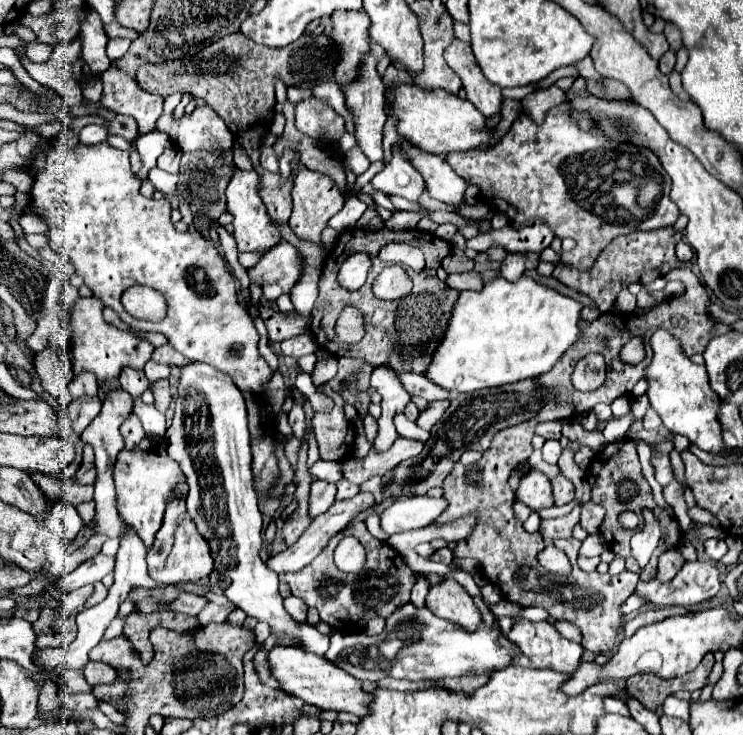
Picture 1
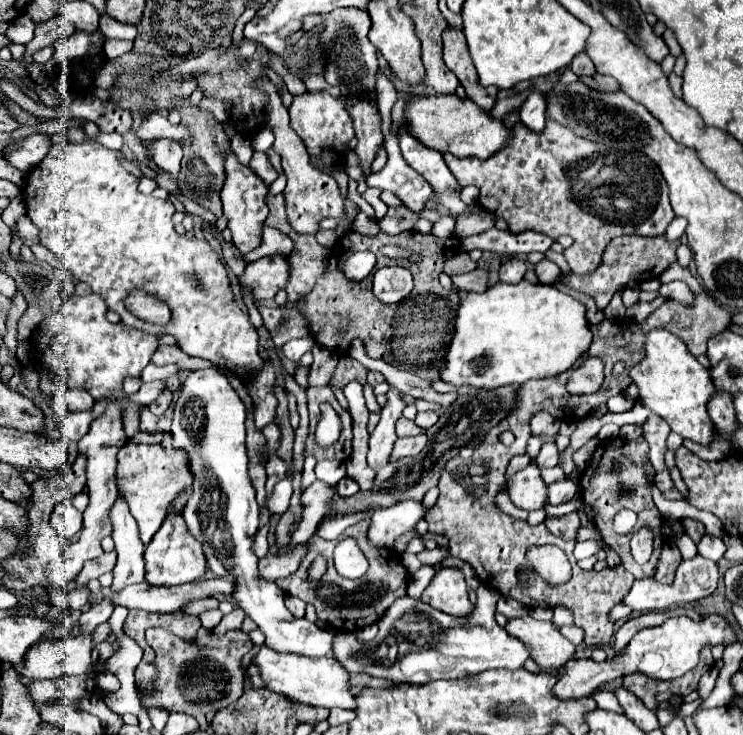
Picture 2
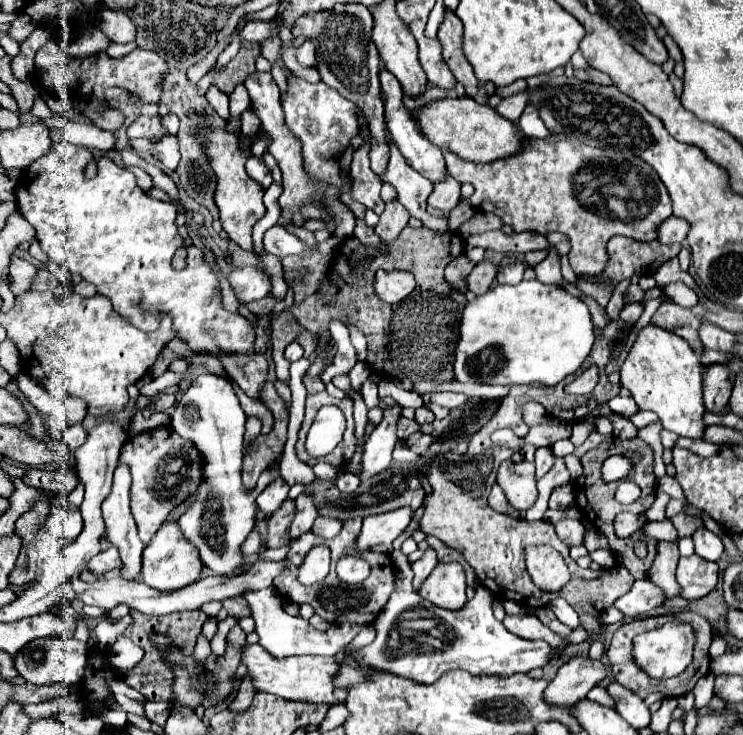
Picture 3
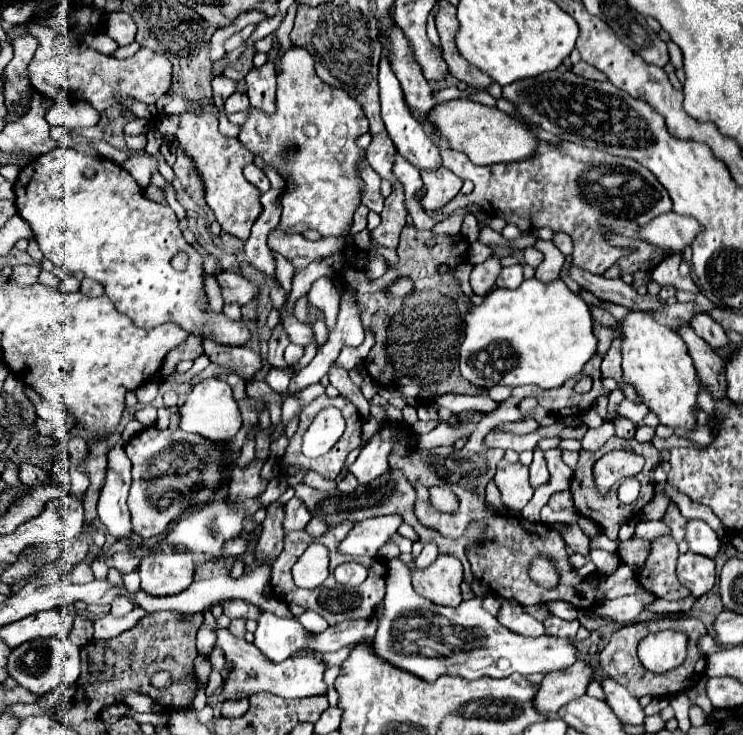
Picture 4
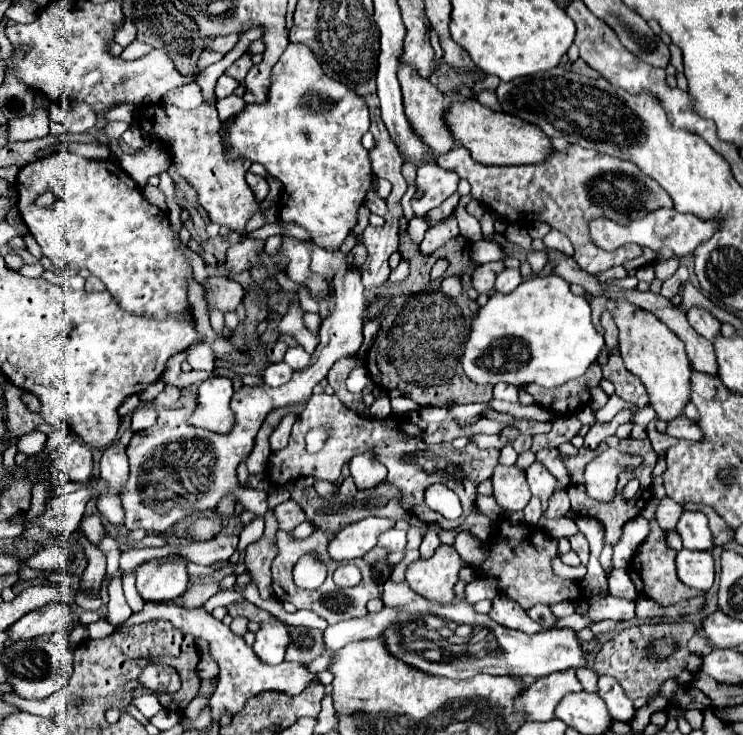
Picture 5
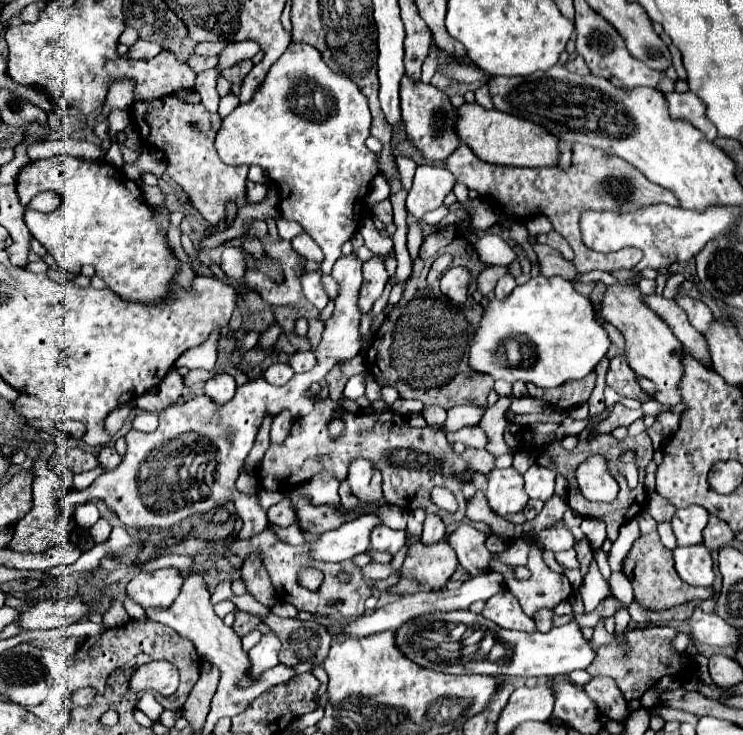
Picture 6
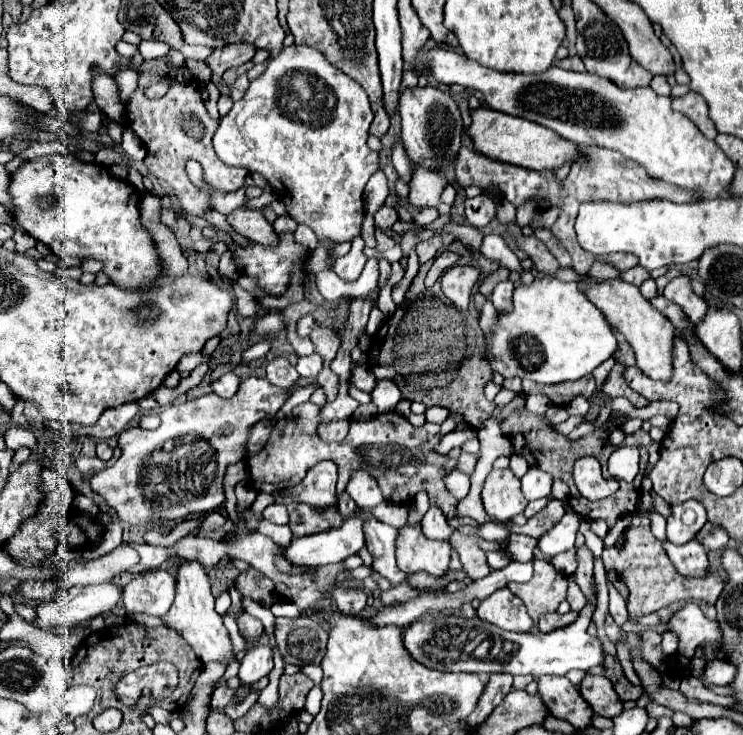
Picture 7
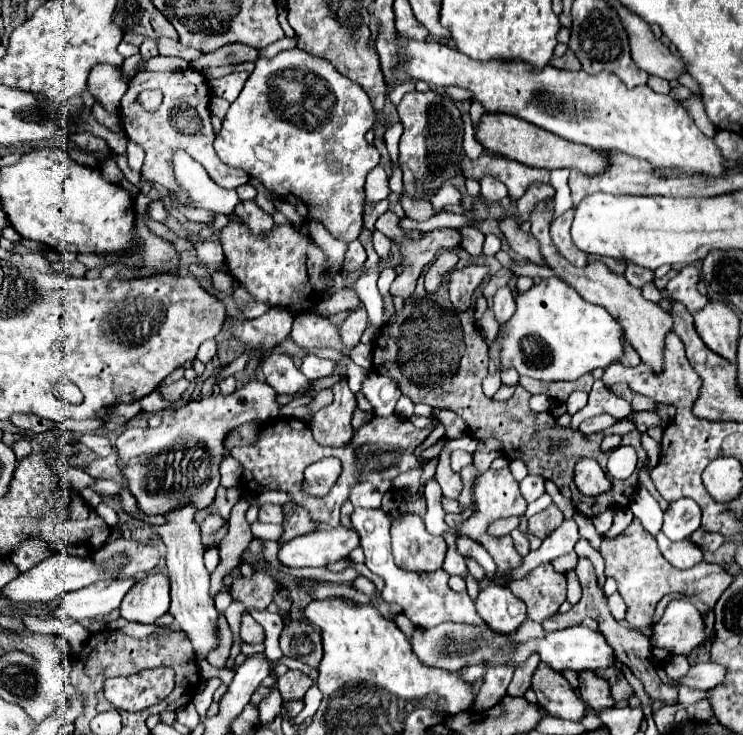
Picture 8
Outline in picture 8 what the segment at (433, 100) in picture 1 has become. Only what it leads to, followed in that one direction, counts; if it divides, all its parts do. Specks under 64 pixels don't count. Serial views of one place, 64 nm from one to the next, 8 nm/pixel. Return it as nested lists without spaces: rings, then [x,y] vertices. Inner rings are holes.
[[[482,114],[480,122],[476,124],[476,140],[488,150],[490,154],[498,154],[510,160],[516,160],[520,164],[532,166],[532,168],[576,168],[584,174],[596,174],[608,164],[608,156],[600,150],[568,142],[544,128],[532,126],[530,122],[524,122],[520,118],[512,118],[508,114]]]

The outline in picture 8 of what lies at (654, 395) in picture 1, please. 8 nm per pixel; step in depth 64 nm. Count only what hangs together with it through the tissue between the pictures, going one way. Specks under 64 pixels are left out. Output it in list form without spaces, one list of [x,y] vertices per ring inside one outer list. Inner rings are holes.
[[[542,200],[536,210],[532,212],[530,216],[530,224],[532,224],[532,234],[534,238],[540,242],[542,246],[542,254],[548,262],[548,266],[564,280],[568,282],[584,300],[592,302],[592,304],[598,304],[602,308],[608,310],[608,314],[612,318],[616,318],[624,330],[624,338],[632,344],[632,348],[638,352],[640,360],[650,366],[650,370],[654,374],[660,374],[662,368],[664,368],[664,338],[668,332],[672,332],[672,316],[668,312],[664,312],[658,304],[654,302],[648,302],[640,288],[634,288],[624,276],[616,276],[612,274],[602,262],[594,262],[594,264],[588,264],[586,268],[576,268],[572,266],[564,256],[560,256],[560,252],[556,250],[556,246],[552,246],[552,240],[550,240],[550,234],[548,234],[548,226],[550,226],[550,220],[552,220],[552,200]]]

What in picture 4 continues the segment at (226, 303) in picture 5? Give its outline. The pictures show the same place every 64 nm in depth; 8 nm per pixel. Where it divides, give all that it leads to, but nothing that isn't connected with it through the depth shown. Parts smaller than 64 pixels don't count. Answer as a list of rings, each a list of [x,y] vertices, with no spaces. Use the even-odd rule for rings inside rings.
[[[222,272],[218,276],[218,284],[222,286],[224,302],[248,304],[250,300],[254,300],[260,294],[260,288],[252,280],[244,278],[242,274],[236,274],[236,272]]]

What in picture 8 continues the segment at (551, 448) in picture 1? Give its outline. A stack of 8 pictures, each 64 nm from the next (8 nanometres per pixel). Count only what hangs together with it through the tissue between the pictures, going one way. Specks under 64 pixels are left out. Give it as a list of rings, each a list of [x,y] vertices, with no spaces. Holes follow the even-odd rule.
[[[528,474],[522,482],[520,482],[520,492],[526,498],[526,502],[534,502],[536,498],[540,498],[546,492],[546,478],[544,476],[534,476]]]

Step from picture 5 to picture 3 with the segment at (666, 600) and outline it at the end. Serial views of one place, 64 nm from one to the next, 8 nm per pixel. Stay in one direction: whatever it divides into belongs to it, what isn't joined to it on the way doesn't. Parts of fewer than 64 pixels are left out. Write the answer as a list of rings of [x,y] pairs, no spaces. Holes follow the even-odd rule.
[[[658,542],[658,556],[656,556],[652,568],[648,570],[648,578],[656,586],[660,586],[668,596],[680,594],[680,586],[674,578],[678,558],[680,558],[680,554],[678,554],[676,542]]]

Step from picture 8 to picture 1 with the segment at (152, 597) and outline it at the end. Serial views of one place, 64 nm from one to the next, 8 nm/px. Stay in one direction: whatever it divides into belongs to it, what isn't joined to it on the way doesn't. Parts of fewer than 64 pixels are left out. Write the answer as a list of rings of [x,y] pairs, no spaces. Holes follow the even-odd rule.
[[[172,498],[166,506],[162,528],[156,534],[152,548],[148,550],[148,574],[156,582],[176,584],[176,582],[198,582],[206,578],[214,570],[212,554],[208,550],[208,542],[196,530],[192,518],[188,518],[188,510],[184,506],[184,498]]]

